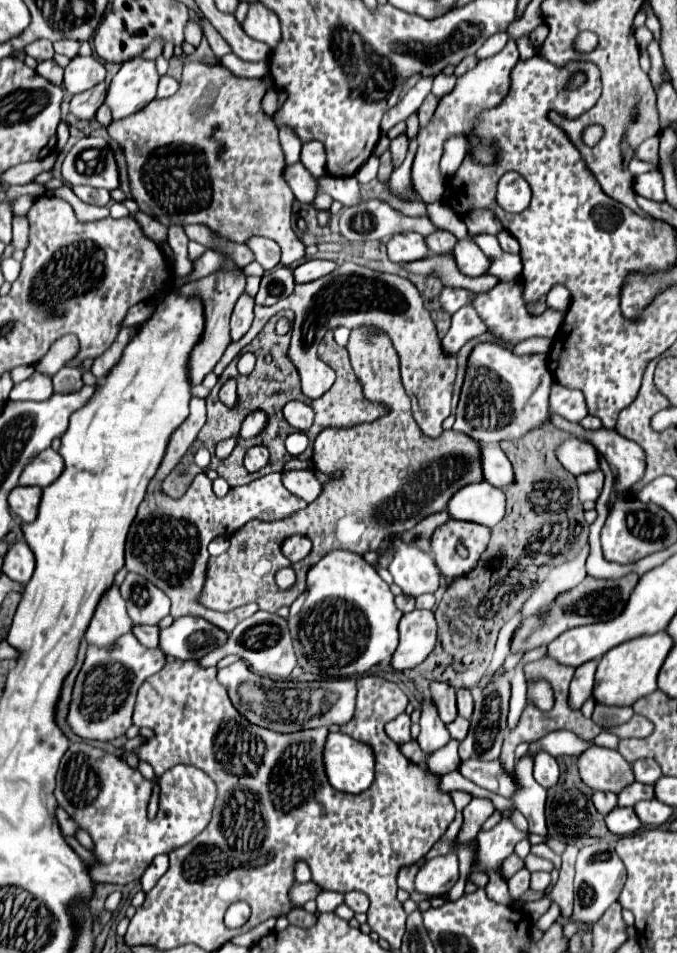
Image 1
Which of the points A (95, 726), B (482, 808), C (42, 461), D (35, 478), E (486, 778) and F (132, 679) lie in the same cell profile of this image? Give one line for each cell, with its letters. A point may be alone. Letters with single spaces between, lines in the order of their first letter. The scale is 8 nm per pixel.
A F
B
C D
E

